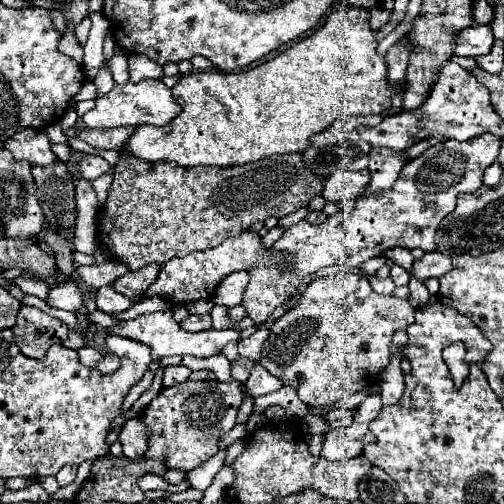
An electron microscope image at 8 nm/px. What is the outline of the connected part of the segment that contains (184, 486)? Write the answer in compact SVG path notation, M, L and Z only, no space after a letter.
M147 474L147 476L143 476L139 484L141 484L141 488L143 488L143 490L151 490L151 488L161 488L161 490L171 493L182 492L190 488L186 477L181 483L177 485L171 485L166 481L163 481L163 479L156 474Z

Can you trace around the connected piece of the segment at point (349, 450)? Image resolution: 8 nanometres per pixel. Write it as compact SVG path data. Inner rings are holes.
M351 422L345 428L335 428L325 434L321 456L331 462L343 458L355 458L361 454L363 446L371 442L375 442L375 436L369 430L369 426Z

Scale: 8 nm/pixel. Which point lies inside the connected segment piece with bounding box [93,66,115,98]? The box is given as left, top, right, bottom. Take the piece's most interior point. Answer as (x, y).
(103, 82)

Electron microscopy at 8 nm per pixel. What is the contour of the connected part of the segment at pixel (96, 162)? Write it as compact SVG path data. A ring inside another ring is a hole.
M89 154L77 158L77 168L79 168L79 174L87 180L95 180L101 174L113 172L113 166L107 160L103 160L99 156L89 156Z

